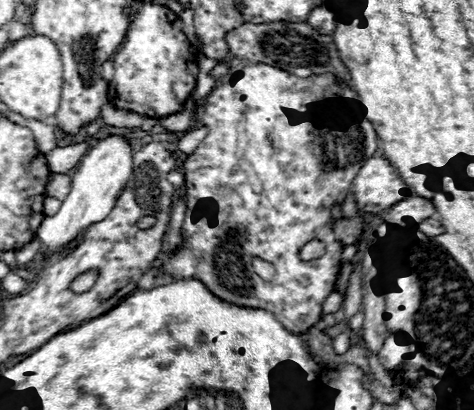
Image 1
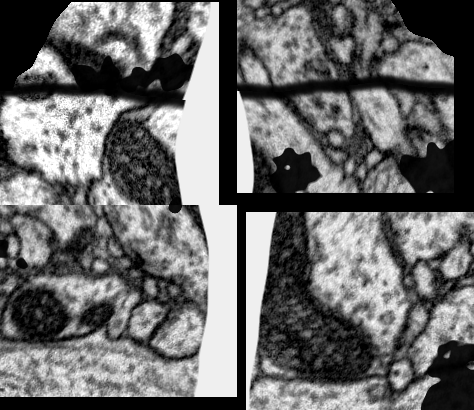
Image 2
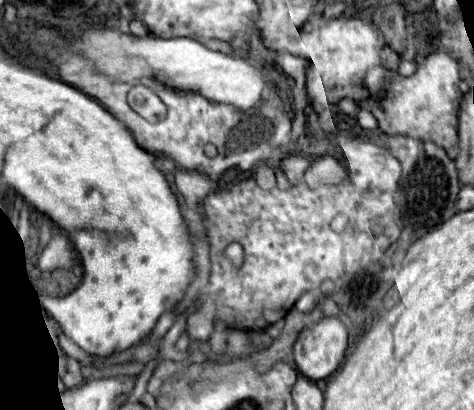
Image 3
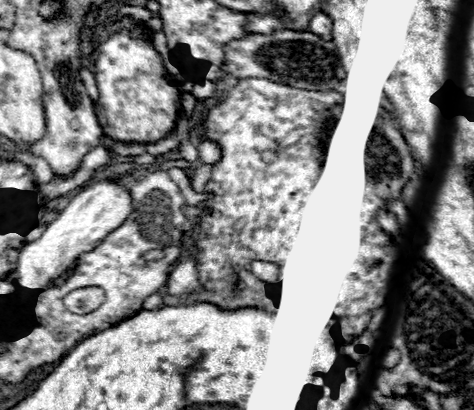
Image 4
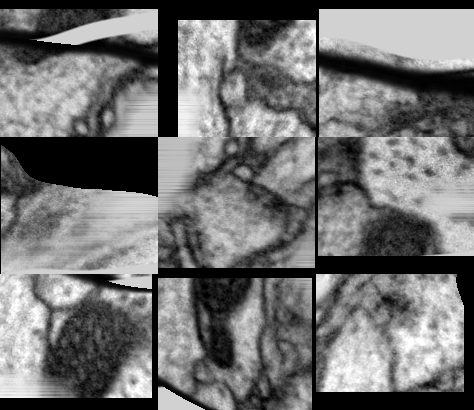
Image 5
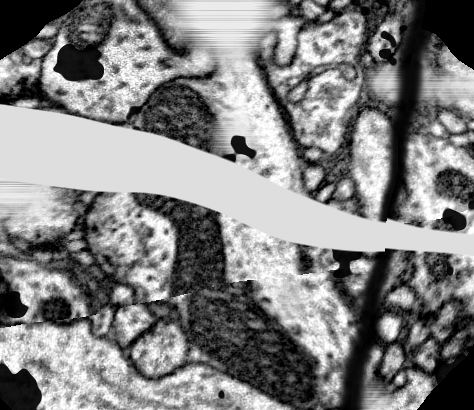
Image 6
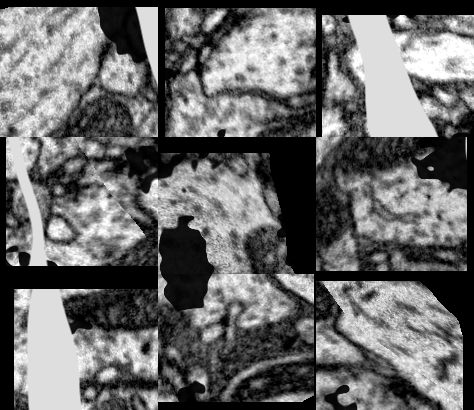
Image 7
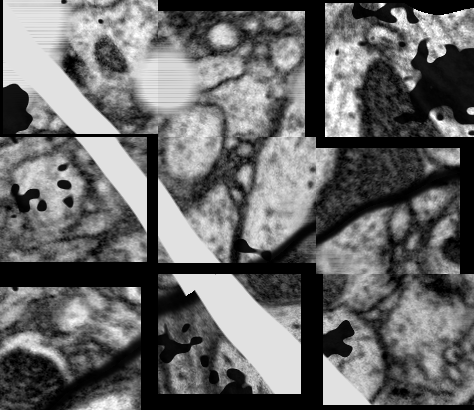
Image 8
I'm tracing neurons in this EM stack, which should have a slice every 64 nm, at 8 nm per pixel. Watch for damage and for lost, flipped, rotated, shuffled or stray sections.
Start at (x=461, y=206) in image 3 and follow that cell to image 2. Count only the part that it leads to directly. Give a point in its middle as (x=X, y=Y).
(x=399, y=373)

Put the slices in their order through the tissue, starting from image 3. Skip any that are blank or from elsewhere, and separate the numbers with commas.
3, 4, 1, 7, 5, 2, 6, 8

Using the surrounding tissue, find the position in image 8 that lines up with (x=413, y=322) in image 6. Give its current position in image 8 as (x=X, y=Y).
(x=193, y=27)

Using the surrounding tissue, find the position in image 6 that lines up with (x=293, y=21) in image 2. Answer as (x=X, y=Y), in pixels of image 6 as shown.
(x=340, y=27)

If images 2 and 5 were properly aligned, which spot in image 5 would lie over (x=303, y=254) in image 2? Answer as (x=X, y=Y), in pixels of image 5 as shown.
(x=23, y=63)

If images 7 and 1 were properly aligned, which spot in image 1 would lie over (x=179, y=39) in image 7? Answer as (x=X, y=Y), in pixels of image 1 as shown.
(x=196, y=1)

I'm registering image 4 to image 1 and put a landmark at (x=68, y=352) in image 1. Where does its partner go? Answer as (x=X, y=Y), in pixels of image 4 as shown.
(x=91, y=361)

